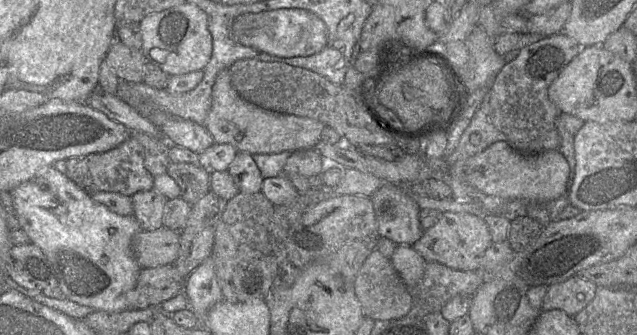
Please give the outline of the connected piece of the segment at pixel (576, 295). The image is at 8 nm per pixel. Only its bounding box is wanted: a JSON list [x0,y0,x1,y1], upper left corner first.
[542,275,598,316]

